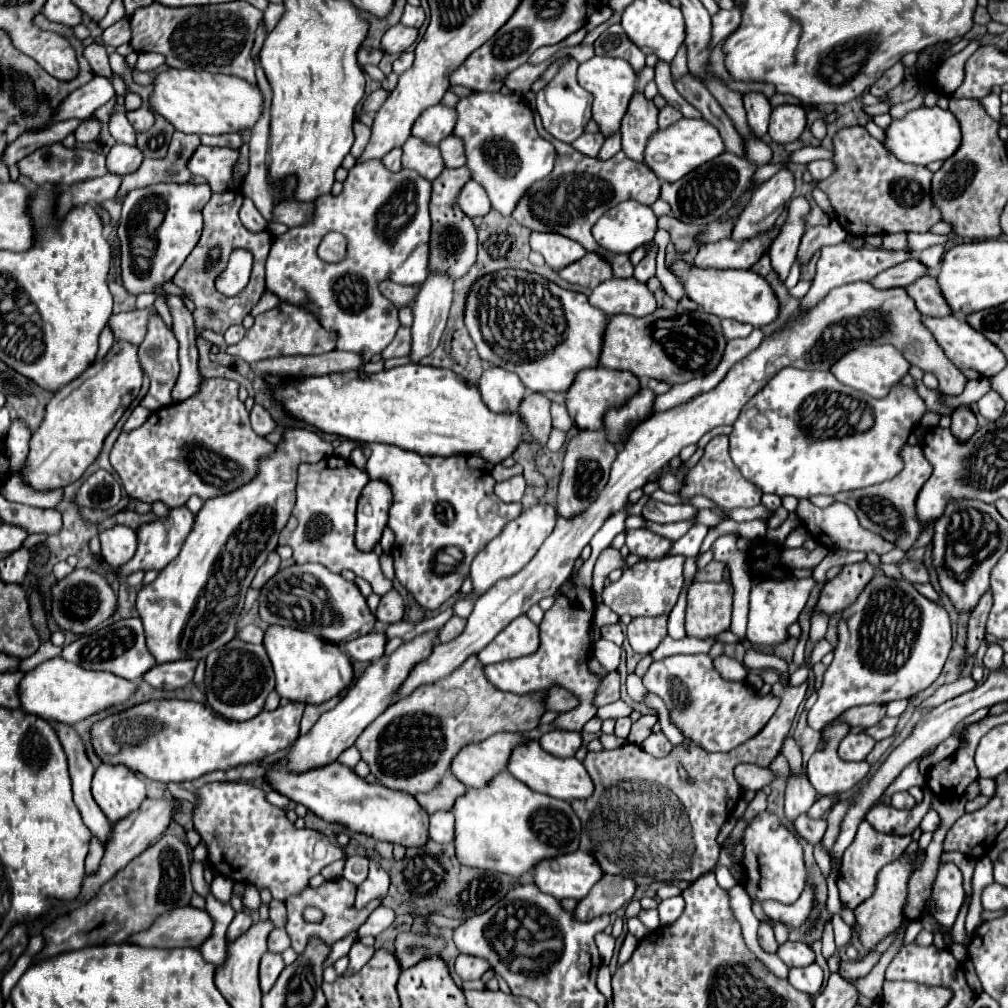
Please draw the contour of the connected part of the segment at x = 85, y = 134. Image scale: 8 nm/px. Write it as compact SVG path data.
M89 116L89 118L83 118L81 124L77 126L75 138L77 142L91 142L99 136L99 130L101 130L101 120L97 116Z

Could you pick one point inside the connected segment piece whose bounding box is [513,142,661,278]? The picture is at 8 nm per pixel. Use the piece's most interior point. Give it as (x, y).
(570, 201)

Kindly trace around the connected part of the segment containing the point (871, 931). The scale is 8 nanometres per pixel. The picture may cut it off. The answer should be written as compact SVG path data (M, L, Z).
M915 852L911 858L899 858L891 864L887 864L881 872L879 872L879 878L877 878L877 890L875 894L865 900L863 904L859 904L855 908L855 918L857 918L857 924L859 928L857 934L859 934L859 940L863 942L863 946L867 950L873 950L881 938L885 938L887 934L891 934L899 922L901 922L901 916L903 916L903 908L905 908L905 896L907 896L907 880L911 876L911 864L913 864L913 858L917 856L919 852Z

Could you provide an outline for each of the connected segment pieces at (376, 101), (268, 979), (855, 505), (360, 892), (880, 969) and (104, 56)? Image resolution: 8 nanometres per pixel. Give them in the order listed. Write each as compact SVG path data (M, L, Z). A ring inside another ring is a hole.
M379 88L379 90L375 90L367 100L365 100L365 104L363 104L363 112L361 114L367 114L369 110L373 110L373 112L377 112L377 108L385 102L385 98L387 98L389 94L383 90L383 88Z
M267 952L261 958L261 968L259 968L259 980L261 980L261 992L267 994L267 990L271 990L271 986L275 984L277 976L281 974L281 970L285 968L283 960L279 954L271 954Z
M905 444L899 452L901 460L903 460L903 470L891 478L889 482L881 482L881 484L875 484L875 486L867 486L867 488L859 488L859 490L847 490L839 496L819 496L819 498L811 498L817 506L829 506L833 500L841 500L845 504L849 504L859 522L863 524L863 528L883 536L885 540L891 540L897 544L897 548L901 550L909 550L911 544L917 540L917 536L921 534L921 524L917 520L917 514L915 514L915 498L921 490L921 486L927 482L927 478L931 476L931 464L925 460L923 452L921 452L921 446L919 444Z
M369 864L369 876L367 880L357 888L357 900L355 908L363 910L371 900L383 900L389 890L389 874L379 868L379 864Z
M905 920L905 926L903 926L903 930L901 930L901 936L899 936L899 938L895 940L895 944L893 944L885 954L883 954L881 962L871 970L871 974L865 976L865 978L861 978L861 980L857 980L857 982L853 982L853 986L859 990L859 994L871 998L873 1002L877 1002L879 996L881 996L881 986L883 986L883 980L885 980L885 978L883 978L885 968L889 966L891 958L899 952L899 948L901 948L901 940L903 940L903 934L905 934L907 924L909 924L909 920Z
M93 42L91 46L87 46L87 48L83 50L83 56L85 56L95 74L101 74L101 76L105 76L105 78L107 78L107 76L111 78L113 72L111 72L111 68L109 68L109 56L105 46Z

